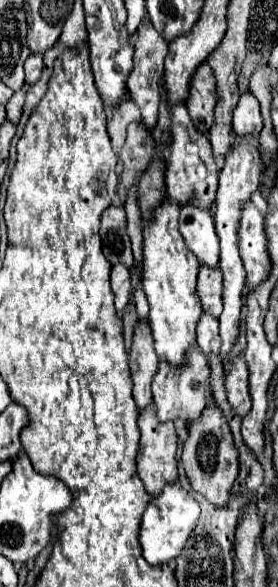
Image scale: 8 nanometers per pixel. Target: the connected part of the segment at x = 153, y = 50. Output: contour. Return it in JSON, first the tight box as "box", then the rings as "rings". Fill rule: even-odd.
{"box":[128,23,168,131],"rings":[[[144,23],[138,27],[138,39],[134,43],[134,71],[128,77],[128,91],[132,101],[138,105],[142,123],[146,131],[152,131],[158,123],[158,107],[160,107],[160,79],[164,75],[164,57],[168,53],[168,45],[162,35],[150,25]]]}

